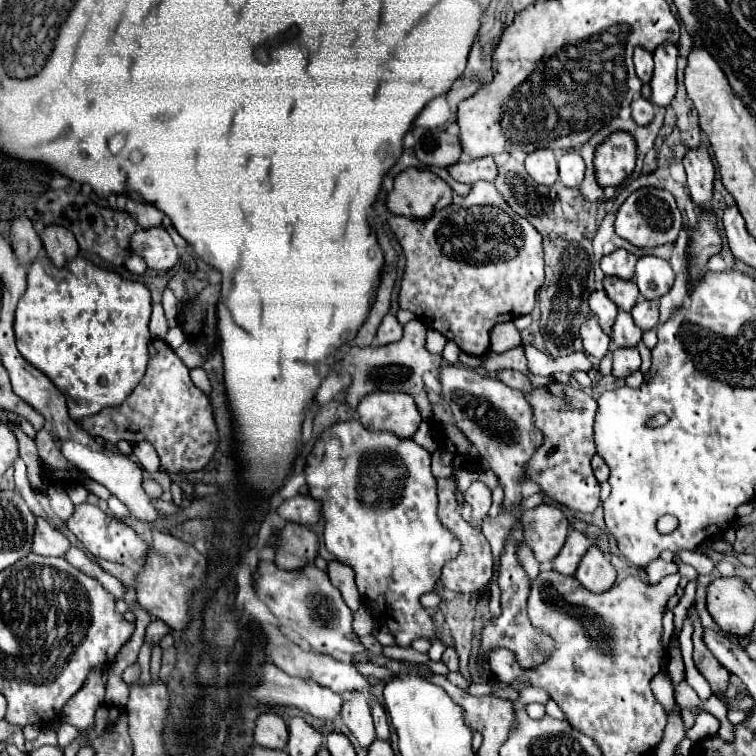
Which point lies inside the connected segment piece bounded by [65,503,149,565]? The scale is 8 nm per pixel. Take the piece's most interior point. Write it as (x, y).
(104, 536)

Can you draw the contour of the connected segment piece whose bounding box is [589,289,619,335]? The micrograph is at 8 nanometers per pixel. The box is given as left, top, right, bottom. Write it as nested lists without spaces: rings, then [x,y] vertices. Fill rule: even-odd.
[[[599,289],[599,291],[593,291],[593,293],[591,293],[591,297],[589,297],[589,307],[591,307],[591,311],[597,315],[601,329],[603,329],[607,335],[611,335],[611,325],[615,323],[615,317],[617,317],[617,311],[619,311],[617,305],[605,295],[603,289]]]

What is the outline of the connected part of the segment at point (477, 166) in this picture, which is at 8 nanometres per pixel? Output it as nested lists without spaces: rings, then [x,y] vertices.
[[[481,157],[473,161],[457,161],[455,165],[447,167],[449,175],[459,181],[459,183],[469,183],[473,185],[475,181],[495,181],[497,177],[497,167],[491,157]]]

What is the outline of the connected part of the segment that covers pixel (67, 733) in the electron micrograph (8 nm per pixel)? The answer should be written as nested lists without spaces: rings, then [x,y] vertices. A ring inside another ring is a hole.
[[[63,723],[63,725],[57,729],[57,737],[59,737],[59,745],[61,745],[61,747],[67,747],[67,745],[75,739],[75,735],[77,735],[77,729],[75,729],[73,725]]]

